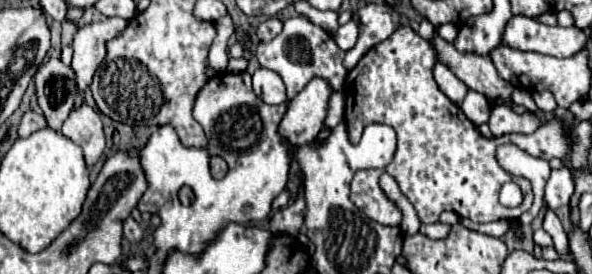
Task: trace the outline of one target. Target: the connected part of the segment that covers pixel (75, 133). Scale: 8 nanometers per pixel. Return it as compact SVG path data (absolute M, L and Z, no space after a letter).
M82 104L78 110L70 112L62 126L62 134L82 146L88 168L94 166L104 152L106 138L102 132L102 120L88 104Z

